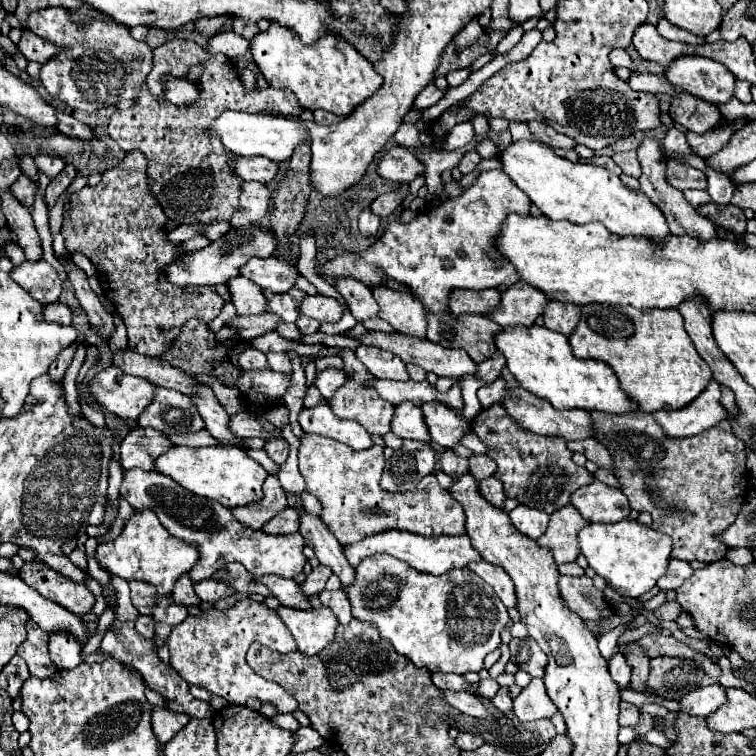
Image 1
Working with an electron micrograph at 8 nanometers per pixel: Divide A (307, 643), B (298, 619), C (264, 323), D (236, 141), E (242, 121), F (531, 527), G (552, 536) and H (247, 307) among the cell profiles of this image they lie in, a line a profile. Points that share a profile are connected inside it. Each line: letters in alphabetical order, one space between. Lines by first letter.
A B
C
D E
F
G
H

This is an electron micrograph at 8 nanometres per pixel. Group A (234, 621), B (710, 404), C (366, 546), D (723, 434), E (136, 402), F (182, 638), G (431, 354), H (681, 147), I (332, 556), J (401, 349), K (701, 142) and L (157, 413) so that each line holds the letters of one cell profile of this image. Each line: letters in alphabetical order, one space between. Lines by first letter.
A F
B
C
D
E
G J
H
I
K
L

